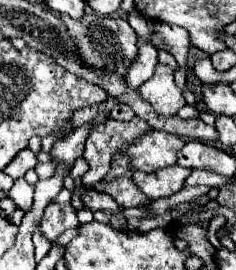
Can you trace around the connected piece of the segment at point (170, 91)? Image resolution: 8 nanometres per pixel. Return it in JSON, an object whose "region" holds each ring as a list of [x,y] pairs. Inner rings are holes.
{"region":[[[159,64],[155,74],[139,86],[139,94],[161,116],[175,116],[177,110],[185,106],[181,88],[173,80],[173,70],[165,64]]]}

